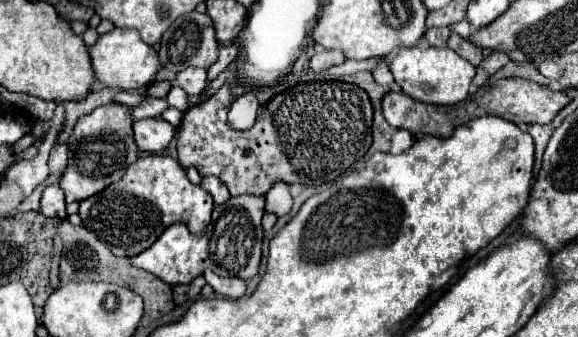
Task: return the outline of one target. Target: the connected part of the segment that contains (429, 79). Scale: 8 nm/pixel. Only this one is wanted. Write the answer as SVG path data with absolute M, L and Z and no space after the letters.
M418 45L398 49L396 57L390 63L390 71L394 75L394 81L406 95L422 103L434 105L452 105L466 99L470 81L476 73L472 63L464 61L458 53L454 53L448 47L418 47Z

